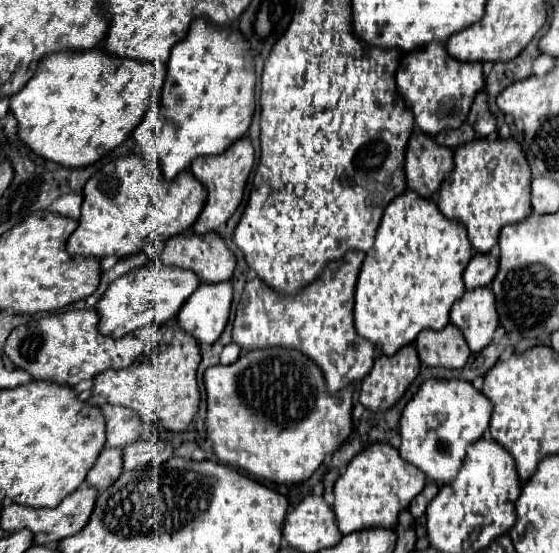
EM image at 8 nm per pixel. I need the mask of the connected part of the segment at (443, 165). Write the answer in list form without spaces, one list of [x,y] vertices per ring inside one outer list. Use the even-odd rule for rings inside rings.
[[[424,132],[412,134],[404,166],[408,188],[424,198],[434,196],[446,174],[454,168],[452,156],[454,150],[436,144],[432,136],[426,136]]]

